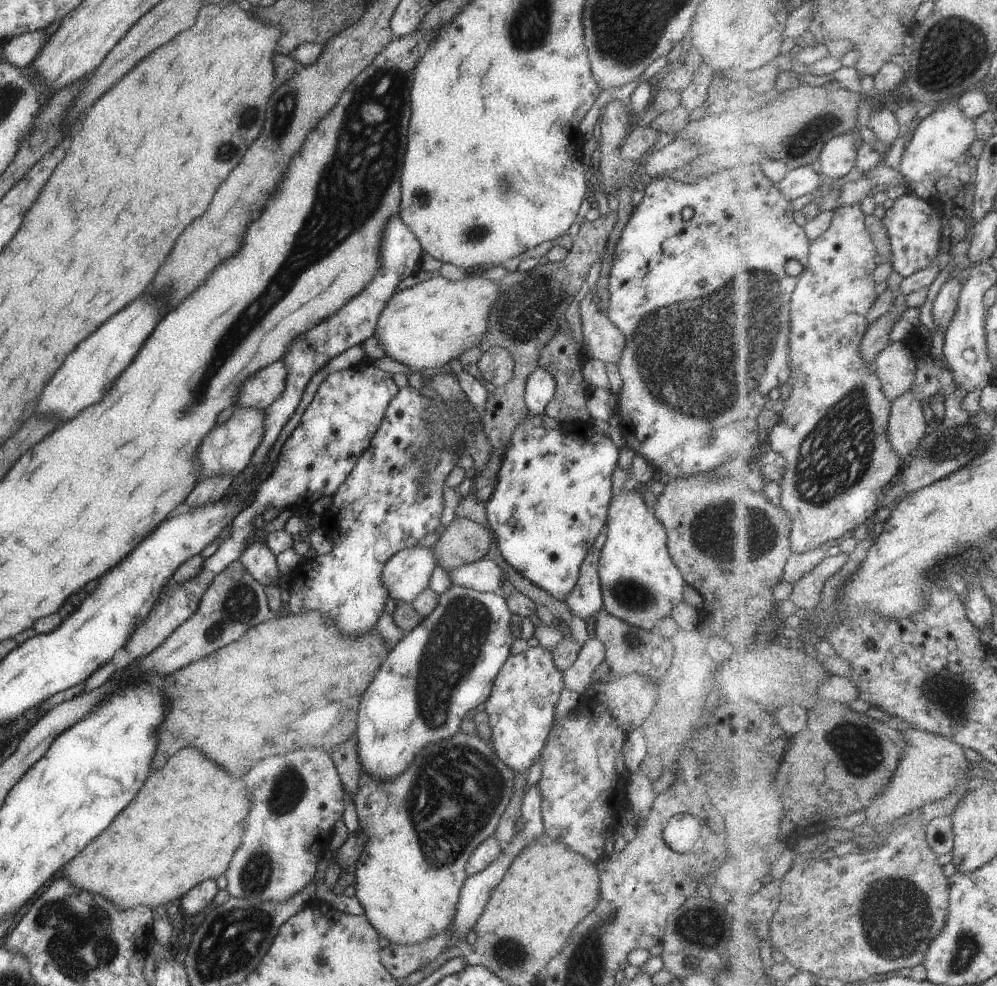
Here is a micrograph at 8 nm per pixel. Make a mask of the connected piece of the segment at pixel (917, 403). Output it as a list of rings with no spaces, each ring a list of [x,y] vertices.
[[[911,391],[892,401],[890,443],[901,459],[915,454],[927,436],[927,420],[922,403]]]

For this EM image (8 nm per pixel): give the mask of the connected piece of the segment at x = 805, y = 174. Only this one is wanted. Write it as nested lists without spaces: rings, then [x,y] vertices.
[[[805,165],[793,170],[790,170],[778,185],[789,200],[795,200],[799,196],[805,194],[814,194],[822,185],[823,176],[813,170],[813,166]]]

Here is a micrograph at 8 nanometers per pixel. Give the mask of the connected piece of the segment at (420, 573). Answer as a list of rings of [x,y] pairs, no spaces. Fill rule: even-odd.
[[[417,543],[396,552],[385,564],[380,572],[380,579],[384,589],[397,601],[410,603],[429,582],[431,571],[436,566],[436,556],[431,547],[425,547]]]

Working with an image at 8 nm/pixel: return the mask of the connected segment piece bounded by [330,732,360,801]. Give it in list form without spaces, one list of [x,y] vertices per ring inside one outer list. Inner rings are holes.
[[[355,732],[341,746],[336,746],[330,752],[330,757],[338,772],[342,787],[346,790],[352,801],[357,790],[358,774],[360,773]]]

